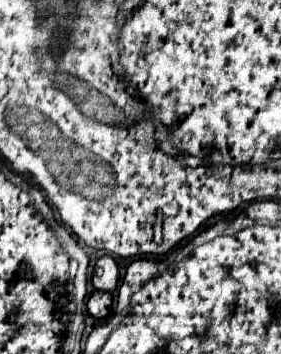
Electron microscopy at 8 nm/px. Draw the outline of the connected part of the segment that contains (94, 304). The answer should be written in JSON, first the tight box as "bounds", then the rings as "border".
{"bounds":[87,290,111,318],"border":[[[95,290],[91,296],[89,296],[89,302],[87,302],[87,308],[89,308],[89,314],[93,318],[105,318],[111,310],[111,292],[105,292],[105,290]]]}

